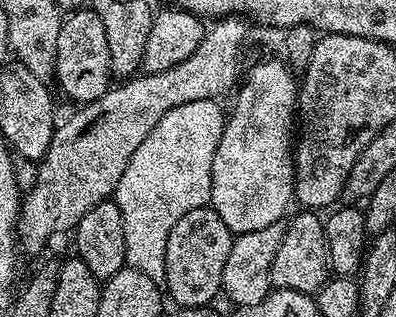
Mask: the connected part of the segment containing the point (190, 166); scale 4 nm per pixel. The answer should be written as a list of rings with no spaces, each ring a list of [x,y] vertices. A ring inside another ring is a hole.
[[[213,98],[192,100],[172,108],[148,132],[144,144],[132,152],[124,176],[116,184],[112,201],[124,216],[124,252],[126,265],[144,272],[148,280],[162,284],[166,281],[164,252],[168,232],[176,228],[176,220],[192,208],[210,201],[212,192],[212,160],[226,127],[227,111],[221,101]]]

